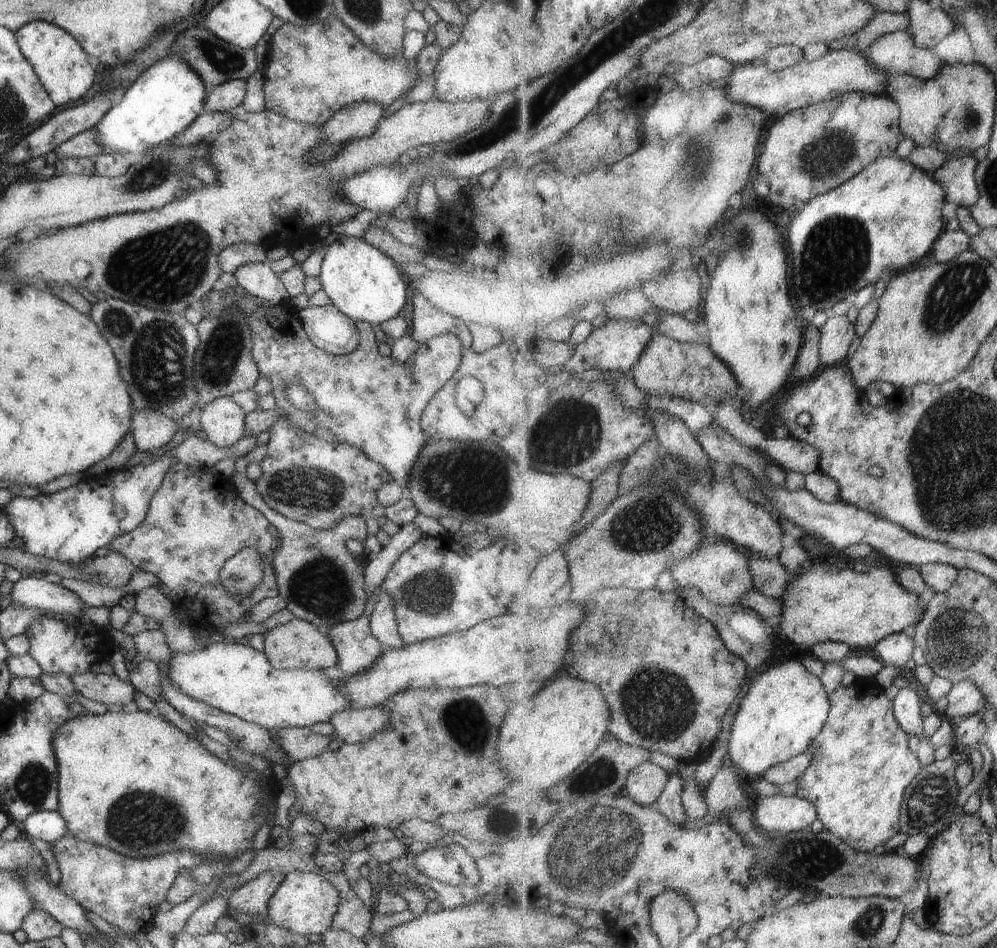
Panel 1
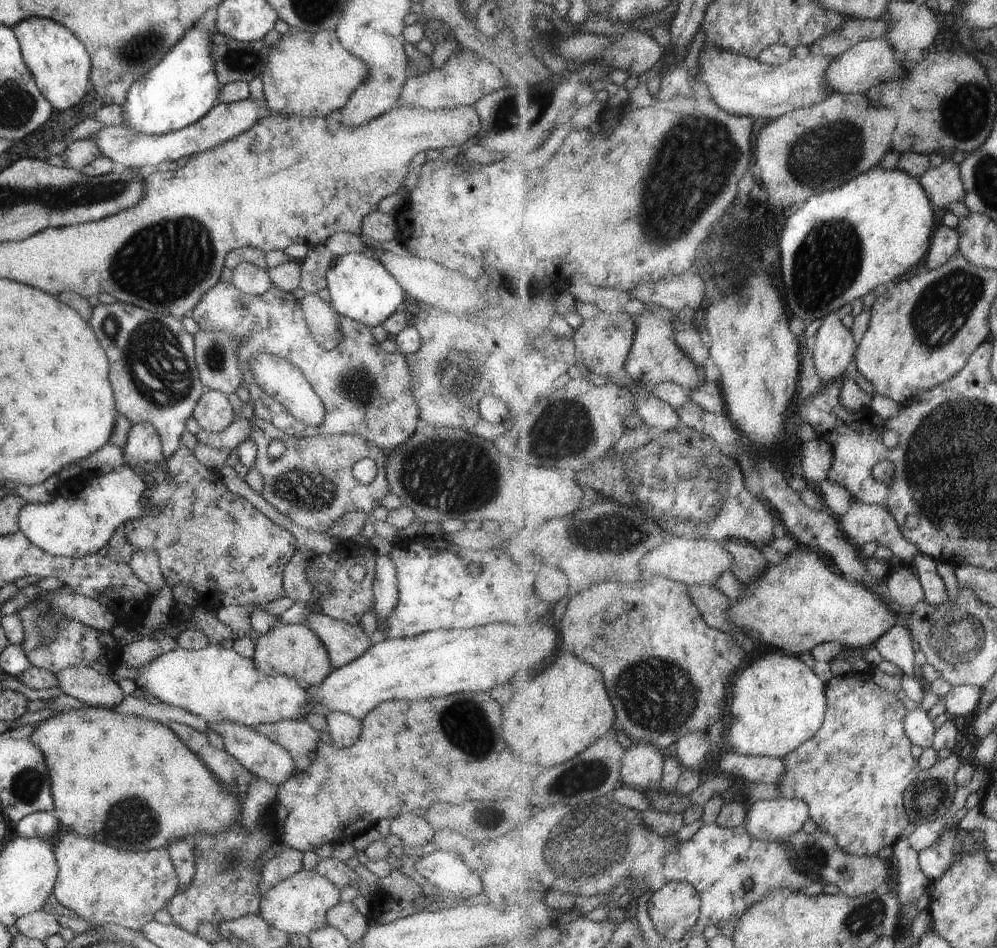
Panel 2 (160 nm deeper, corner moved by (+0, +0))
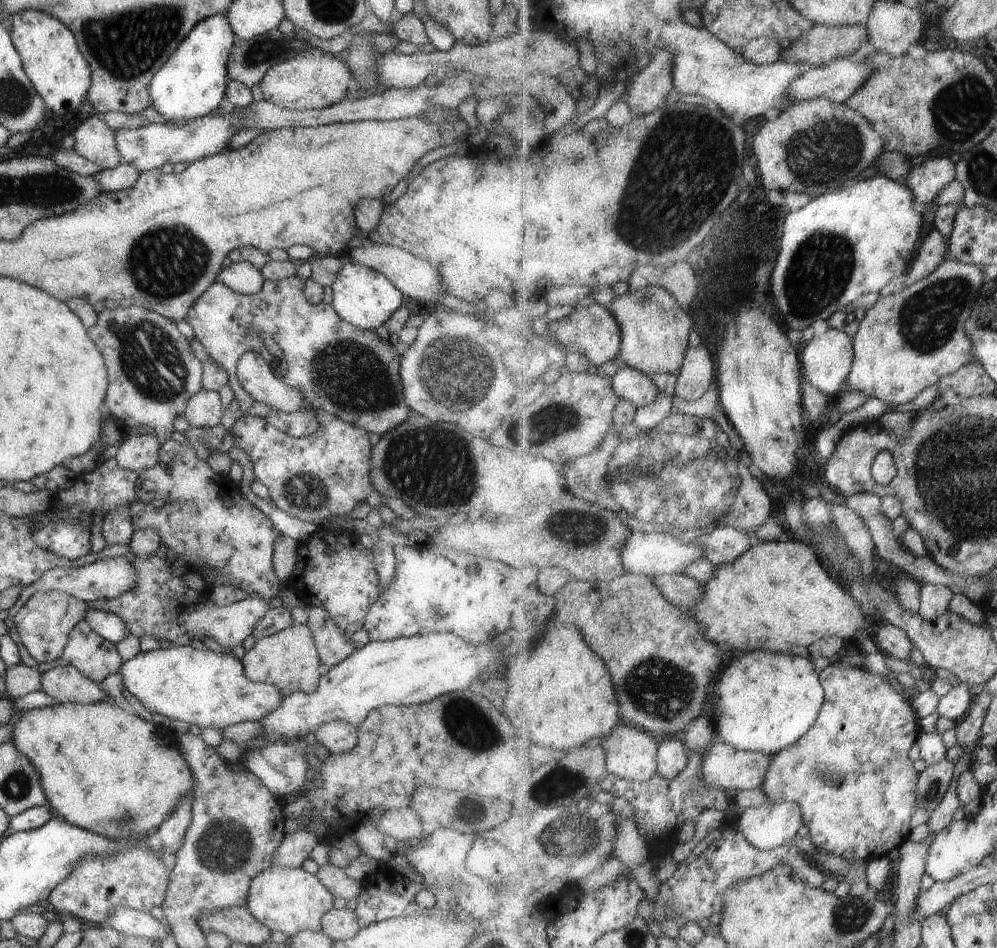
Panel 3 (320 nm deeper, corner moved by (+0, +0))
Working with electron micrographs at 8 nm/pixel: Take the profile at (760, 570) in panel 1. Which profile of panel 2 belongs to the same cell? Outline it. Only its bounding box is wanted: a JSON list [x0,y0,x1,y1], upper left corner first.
[719,539,769,585]

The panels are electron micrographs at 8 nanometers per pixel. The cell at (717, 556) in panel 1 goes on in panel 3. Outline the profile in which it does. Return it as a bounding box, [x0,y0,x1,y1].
[622,528,705,578]

